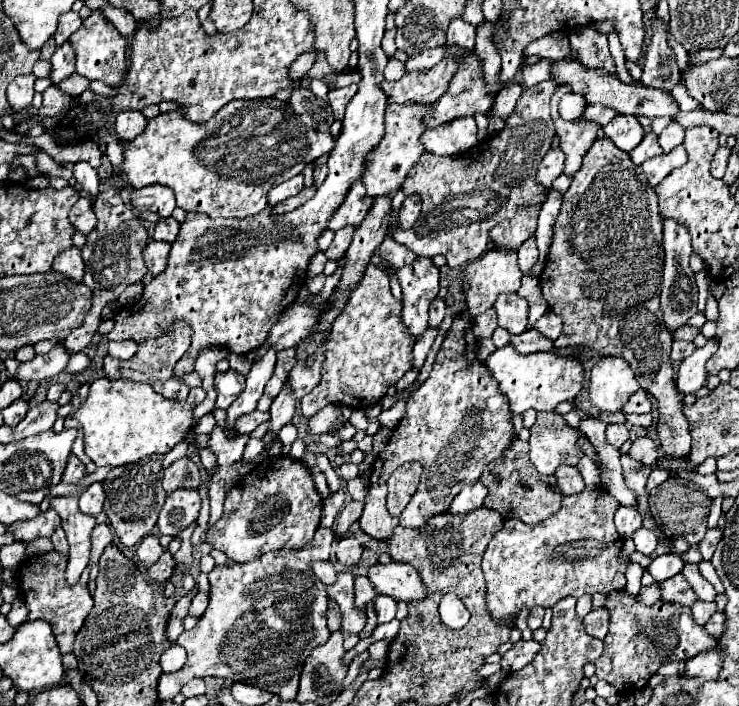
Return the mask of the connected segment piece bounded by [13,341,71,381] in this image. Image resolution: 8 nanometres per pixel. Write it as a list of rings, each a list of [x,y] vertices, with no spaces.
[[[59,341],[49,353],[37,355],[29,363],[21,363],[21,367],[13,375],[13,379],[19,379],[19,381],[33,381],[33,379],[35,381],[47,381],[47,379],[59,375],[65,369],[69,357],[71,357],[71,353],[67,351],[65,343]]]

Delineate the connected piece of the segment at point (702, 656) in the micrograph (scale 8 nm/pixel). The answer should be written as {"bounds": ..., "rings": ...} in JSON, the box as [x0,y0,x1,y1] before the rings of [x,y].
{"bounds":[683,649,721,679],"rings":[[[719,649],[715,651],[703,651],[691,659],[685,661],[685,671],[683,677],[701,677],[701,679],[715,679],[721,669],[721,653]]]}

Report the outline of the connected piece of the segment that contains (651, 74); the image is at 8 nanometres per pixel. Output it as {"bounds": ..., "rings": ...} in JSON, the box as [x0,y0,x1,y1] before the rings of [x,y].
{"bounds":[641,9,679,91],"rings":[[[655,9],[649,19],[649,29],[651,29],[651,41],[645,47],[641,81],[647,87],[671,91],[679,81],[679,67],[673,55],[673,47],[667,41],[665,21],[655,13]]]}

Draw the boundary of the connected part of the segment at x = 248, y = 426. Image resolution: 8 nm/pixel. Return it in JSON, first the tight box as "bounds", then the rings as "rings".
{"bounds":[235,409,269,433],"rings":[[[255,409],[255,411],[251,411],[251,413],[243,415],[243,417],[237,417],[237,421],[235,421],[235,431],[237,431],[237,433],[251,433],[251,431],[253,431],[259,423],[263,423],[265,419],[269,419],[269,415]]]}

